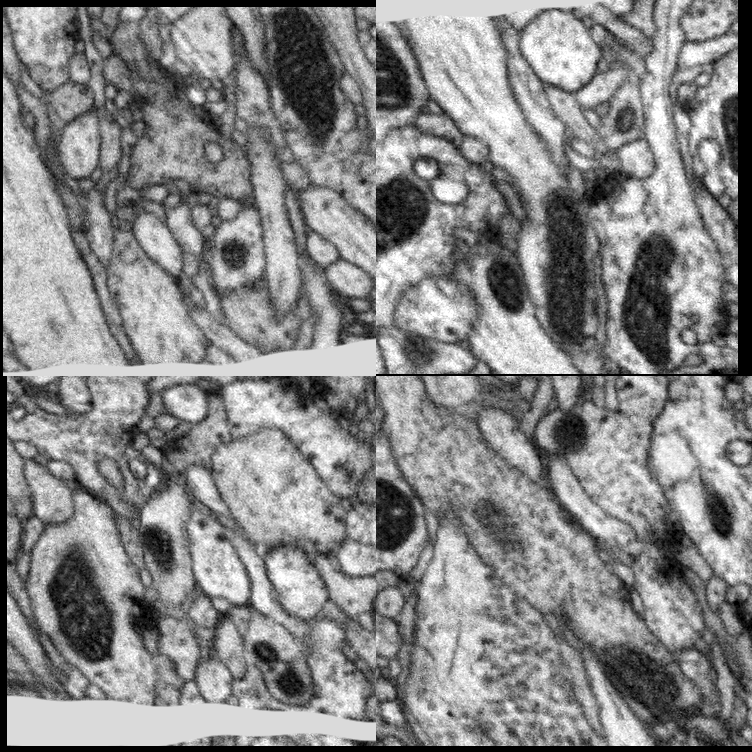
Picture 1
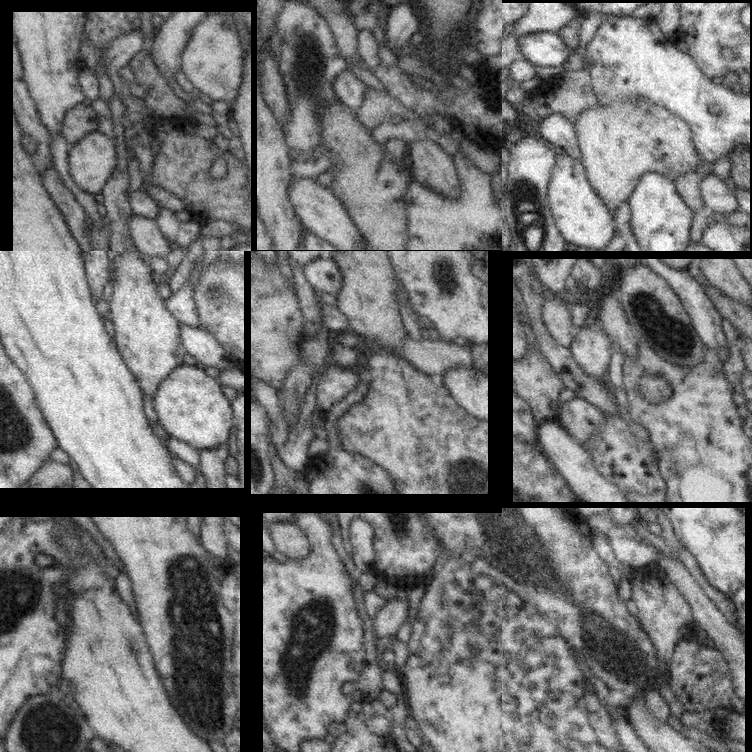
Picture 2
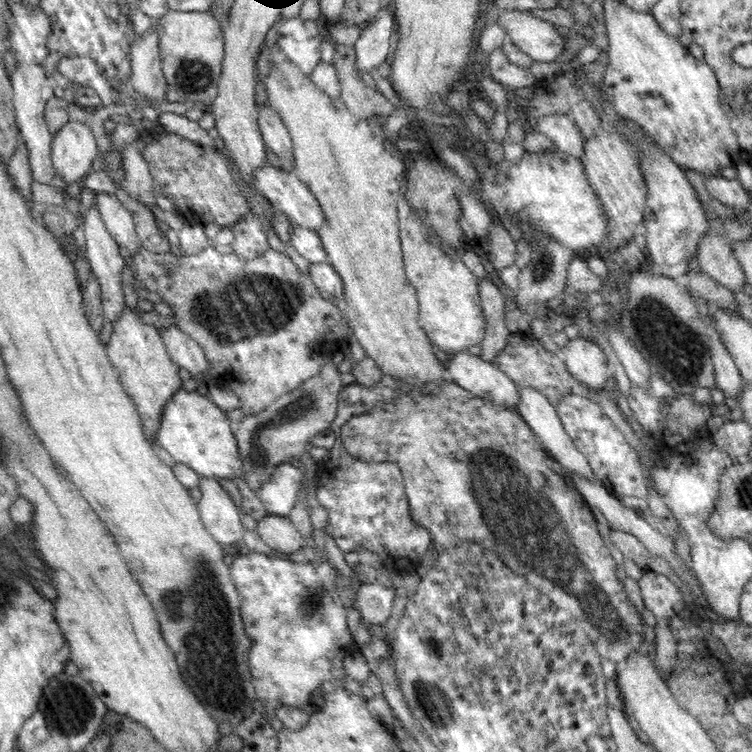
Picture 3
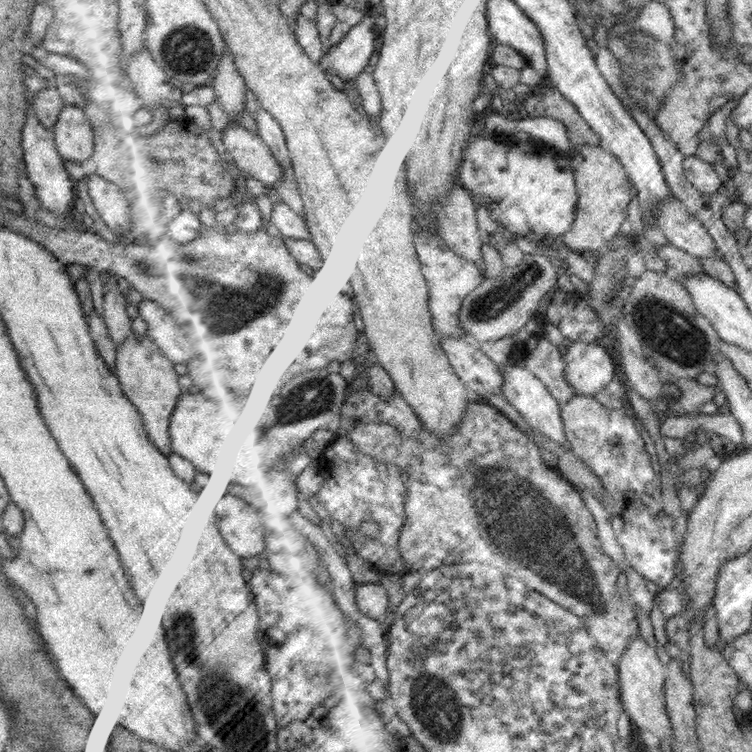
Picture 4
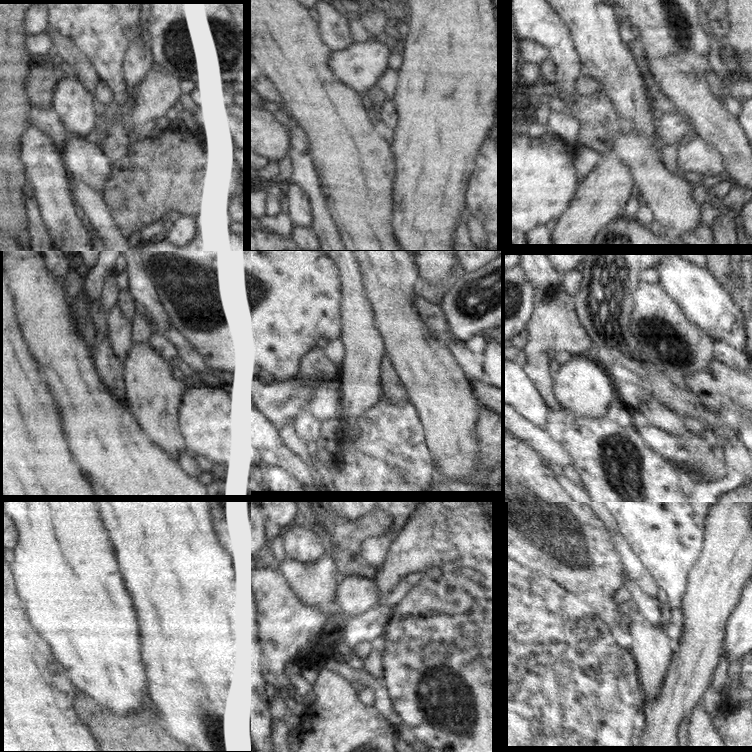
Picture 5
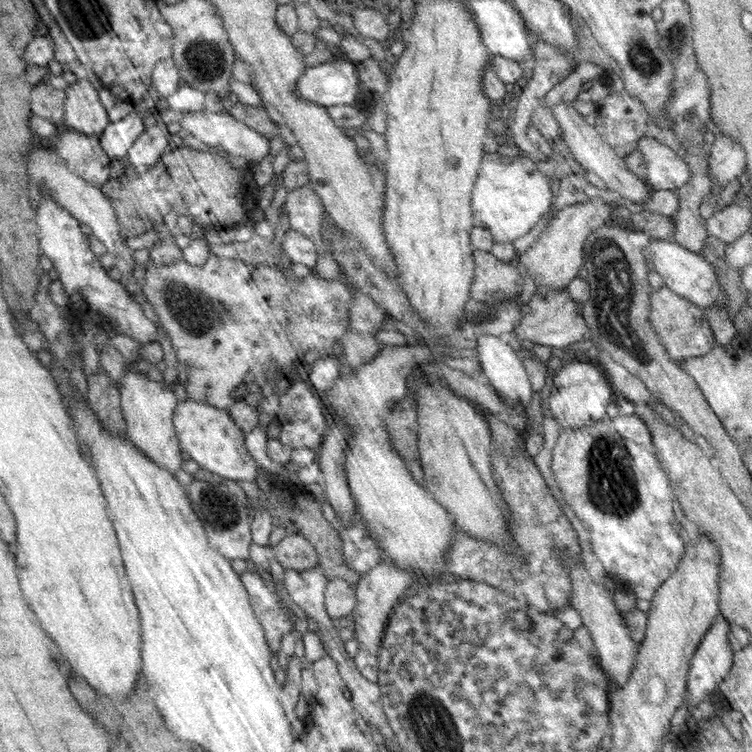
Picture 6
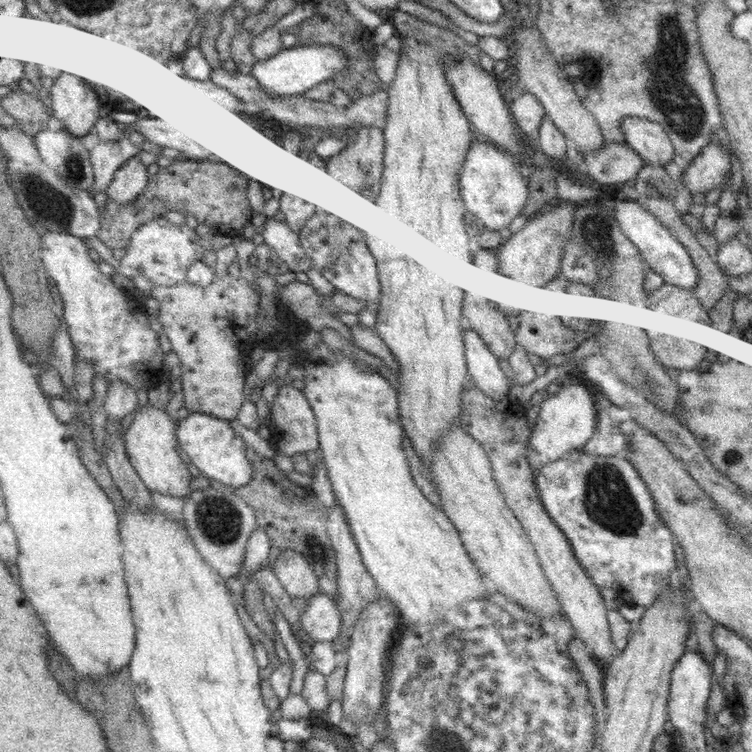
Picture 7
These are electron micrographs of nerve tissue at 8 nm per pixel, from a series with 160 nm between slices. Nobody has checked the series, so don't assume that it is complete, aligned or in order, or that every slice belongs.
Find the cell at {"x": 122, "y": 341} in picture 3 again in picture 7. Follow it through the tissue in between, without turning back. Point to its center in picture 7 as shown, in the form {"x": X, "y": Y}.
{"x": 151, "y": 441}

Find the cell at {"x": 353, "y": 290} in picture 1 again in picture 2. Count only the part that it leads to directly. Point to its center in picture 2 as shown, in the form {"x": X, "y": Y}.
{"x": 323, "y": 276}

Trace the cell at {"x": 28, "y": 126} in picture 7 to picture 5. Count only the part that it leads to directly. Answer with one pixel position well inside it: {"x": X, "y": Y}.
{"x": 40, "y": 83}

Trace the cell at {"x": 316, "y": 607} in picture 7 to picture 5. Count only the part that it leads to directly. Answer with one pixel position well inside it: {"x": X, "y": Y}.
{"x": 355, "y": 596}

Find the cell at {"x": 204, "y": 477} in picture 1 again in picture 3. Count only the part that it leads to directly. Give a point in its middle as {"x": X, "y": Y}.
{"x": 559, "y": 128}

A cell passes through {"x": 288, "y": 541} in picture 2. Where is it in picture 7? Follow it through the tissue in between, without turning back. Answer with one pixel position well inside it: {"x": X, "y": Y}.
{"x": 299, "y": 580}

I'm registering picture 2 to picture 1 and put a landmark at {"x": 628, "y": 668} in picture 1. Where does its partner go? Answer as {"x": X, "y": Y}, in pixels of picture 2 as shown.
{"x": 620, "y": 661}

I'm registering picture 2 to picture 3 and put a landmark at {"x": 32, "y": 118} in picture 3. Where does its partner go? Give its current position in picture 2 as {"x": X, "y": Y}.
{"x": 51, "y": 122}

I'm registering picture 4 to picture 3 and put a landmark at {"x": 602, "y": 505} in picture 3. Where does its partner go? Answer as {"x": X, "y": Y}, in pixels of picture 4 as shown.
{"x": 609, "y": 504}

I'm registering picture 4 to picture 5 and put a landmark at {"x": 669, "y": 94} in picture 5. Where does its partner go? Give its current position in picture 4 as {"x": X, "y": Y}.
{"x": 640, "y": 107}

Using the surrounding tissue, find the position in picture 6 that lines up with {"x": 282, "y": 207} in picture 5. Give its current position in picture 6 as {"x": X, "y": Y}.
{"x": 280, "y": 227}

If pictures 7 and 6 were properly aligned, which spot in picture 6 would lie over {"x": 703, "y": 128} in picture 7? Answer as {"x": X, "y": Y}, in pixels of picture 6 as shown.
{"x": 705, "y": 141}

